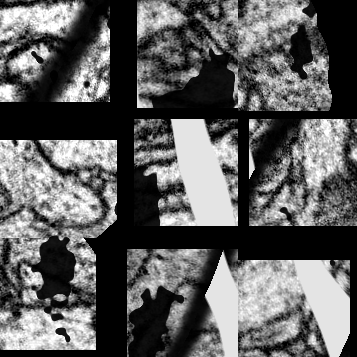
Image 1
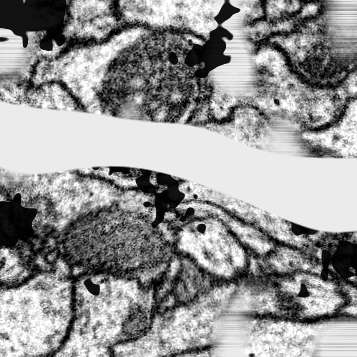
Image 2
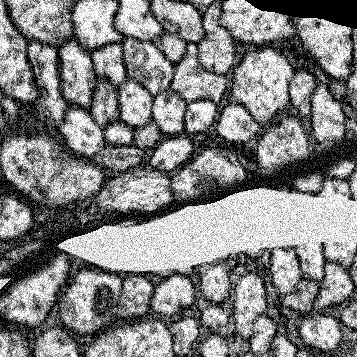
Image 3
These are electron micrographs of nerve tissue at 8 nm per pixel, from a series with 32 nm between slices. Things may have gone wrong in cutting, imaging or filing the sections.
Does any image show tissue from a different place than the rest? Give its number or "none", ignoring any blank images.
3

